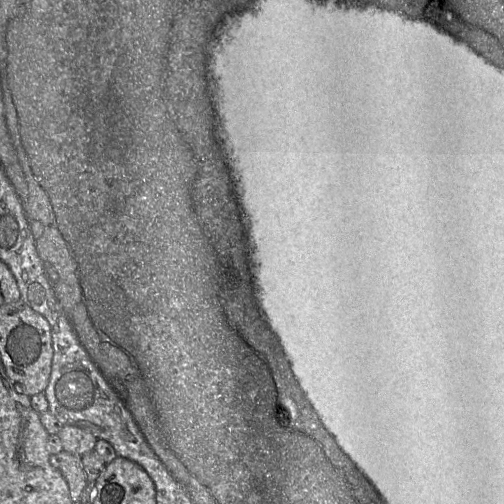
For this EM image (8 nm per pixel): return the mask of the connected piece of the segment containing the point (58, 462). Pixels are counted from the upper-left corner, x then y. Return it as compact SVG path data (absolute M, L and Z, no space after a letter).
M61 451L51 454L50 464L58 469L69 486L70 498L75 502L79 502L81 494L88 481L82 465L82 457Z

